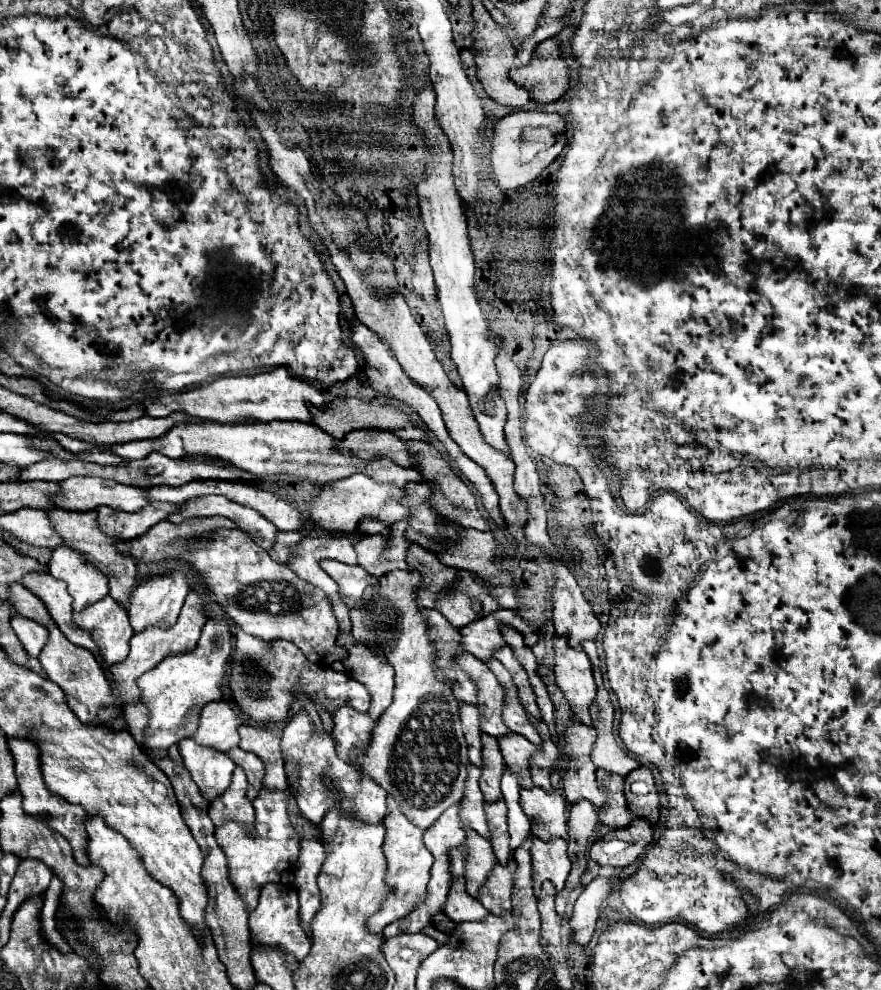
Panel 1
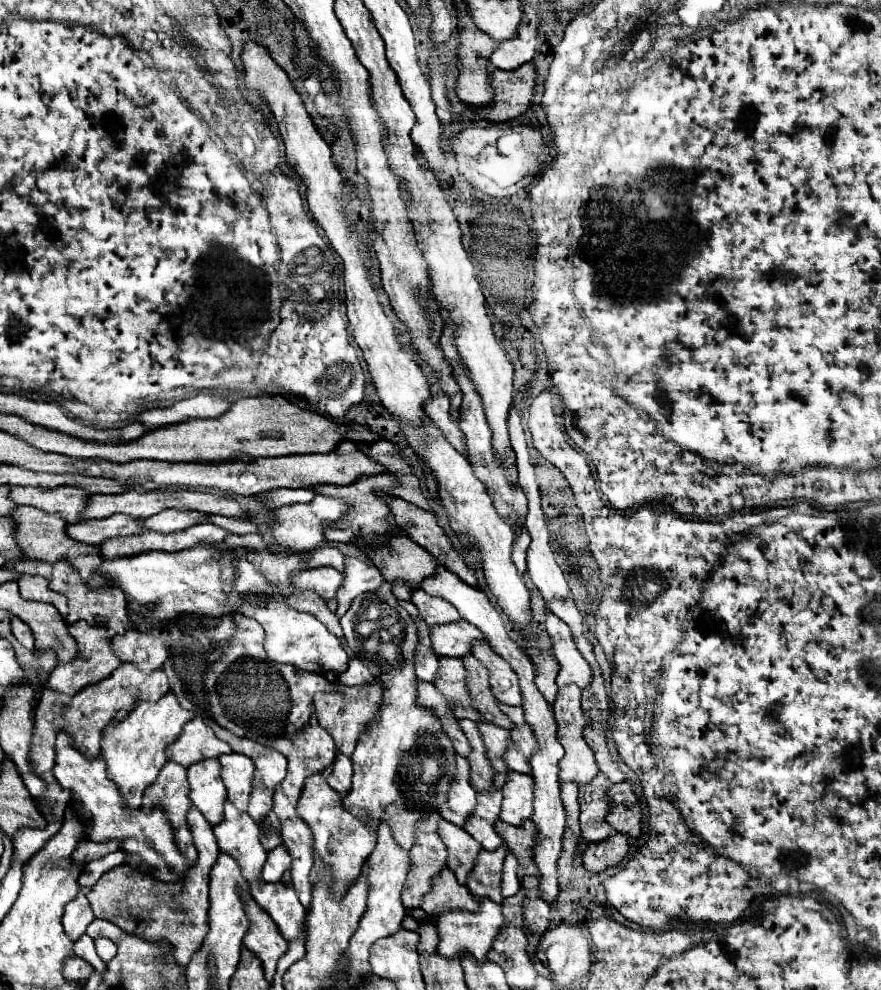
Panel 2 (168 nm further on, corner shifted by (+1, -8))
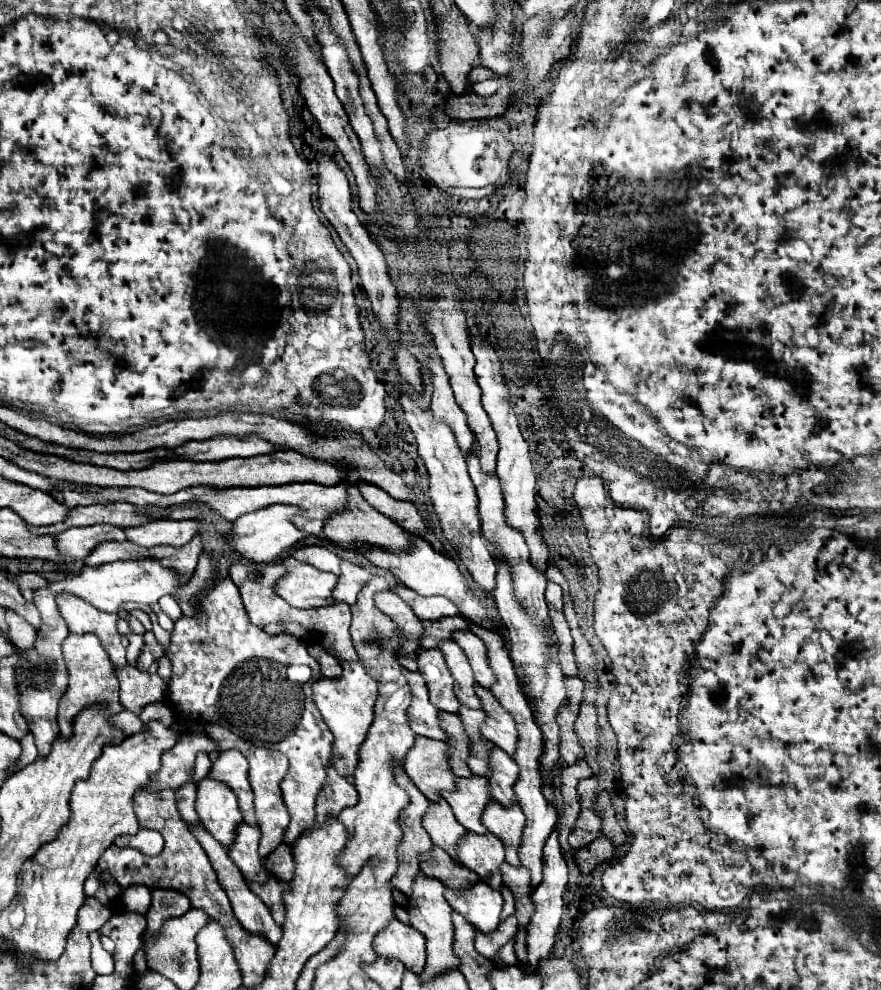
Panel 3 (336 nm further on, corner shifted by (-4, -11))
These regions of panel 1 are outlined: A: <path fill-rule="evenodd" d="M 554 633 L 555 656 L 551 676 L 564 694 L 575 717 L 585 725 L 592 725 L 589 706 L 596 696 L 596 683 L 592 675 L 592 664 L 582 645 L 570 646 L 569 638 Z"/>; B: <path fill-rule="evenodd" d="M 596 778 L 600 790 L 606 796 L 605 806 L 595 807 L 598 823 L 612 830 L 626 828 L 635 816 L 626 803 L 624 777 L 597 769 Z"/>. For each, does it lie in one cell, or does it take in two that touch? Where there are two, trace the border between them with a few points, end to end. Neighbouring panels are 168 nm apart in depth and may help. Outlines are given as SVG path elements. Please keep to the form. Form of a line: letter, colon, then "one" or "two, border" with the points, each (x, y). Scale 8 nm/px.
A: one
B: one

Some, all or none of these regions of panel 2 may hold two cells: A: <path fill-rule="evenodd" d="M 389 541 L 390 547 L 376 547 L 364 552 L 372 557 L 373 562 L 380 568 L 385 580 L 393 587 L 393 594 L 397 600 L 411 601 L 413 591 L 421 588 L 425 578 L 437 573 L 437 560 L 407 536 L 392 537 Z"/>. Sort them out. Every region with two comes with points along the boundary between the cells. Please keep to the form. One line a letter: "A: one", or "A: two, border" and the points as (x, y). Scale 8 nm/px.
A: one

